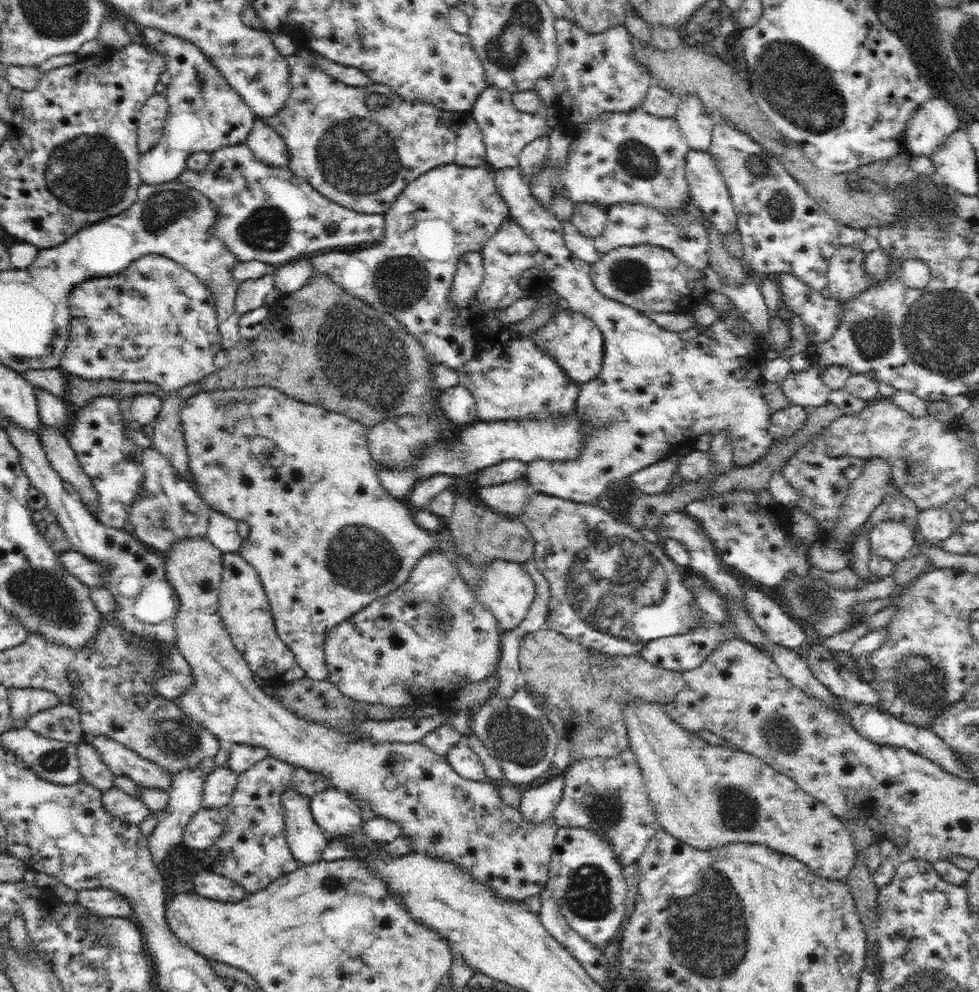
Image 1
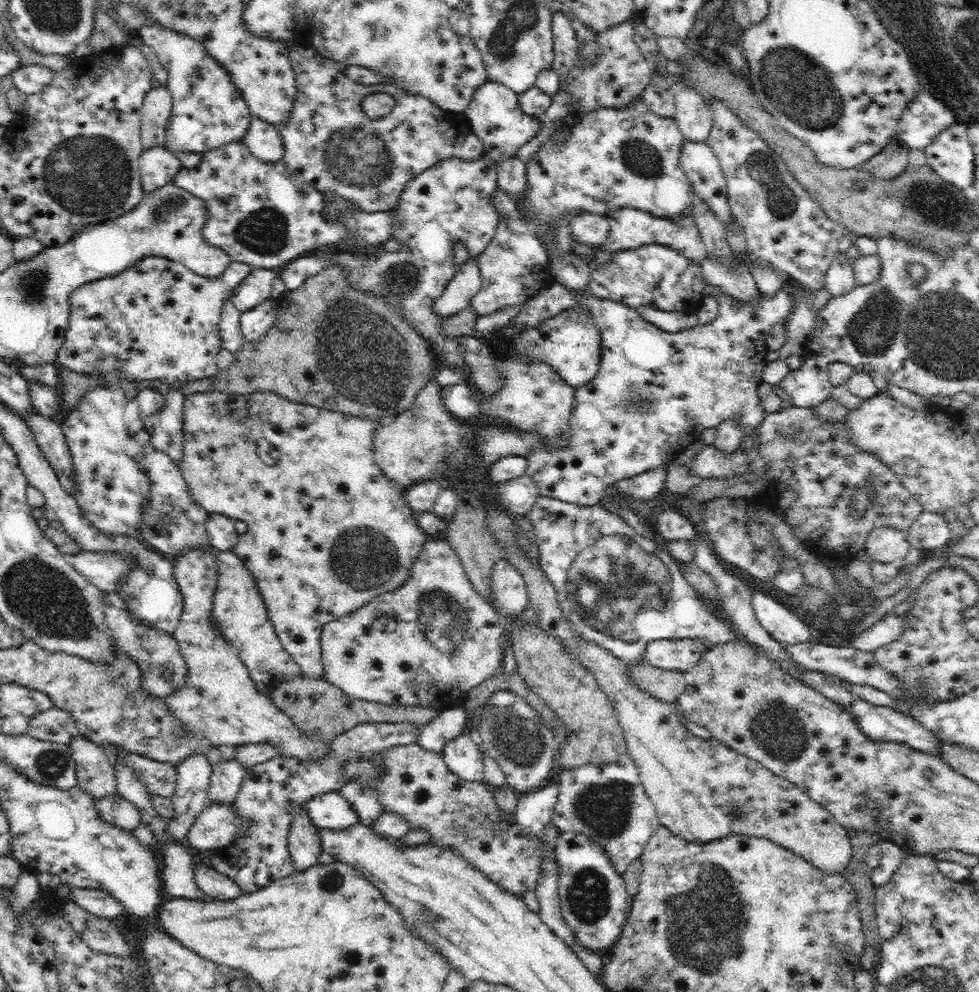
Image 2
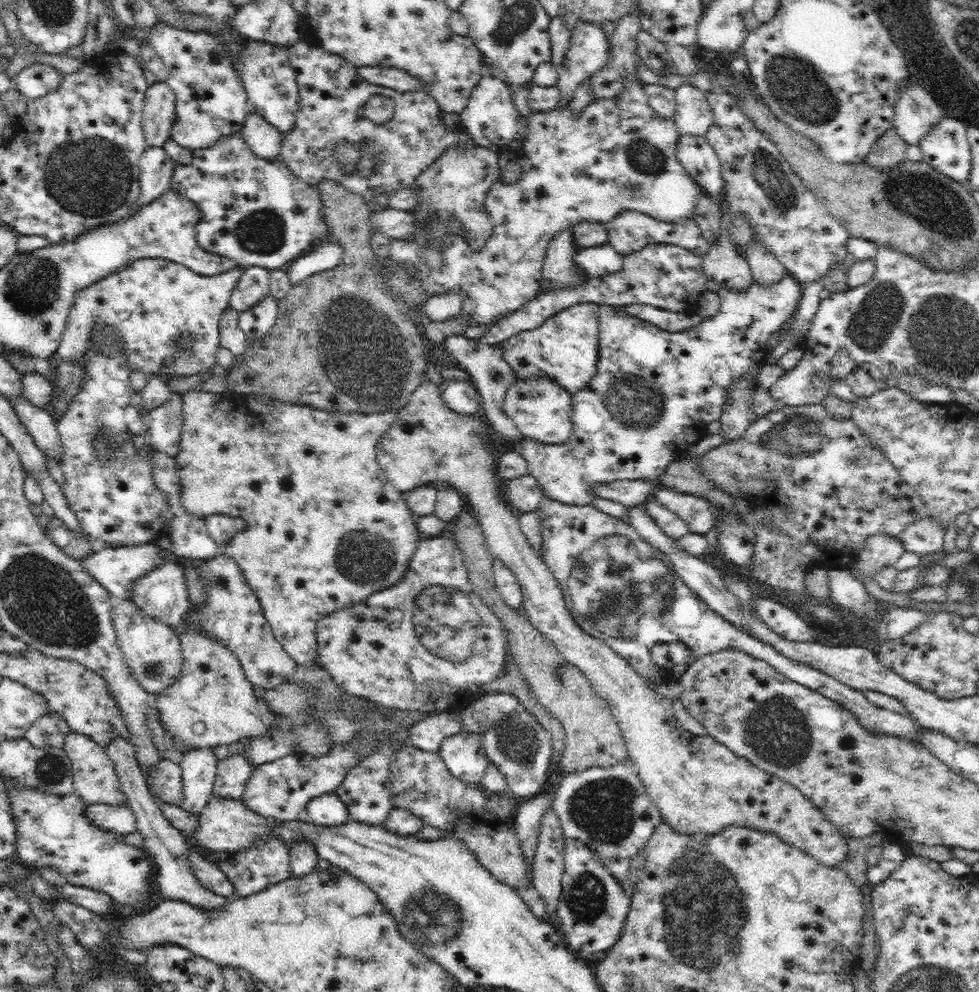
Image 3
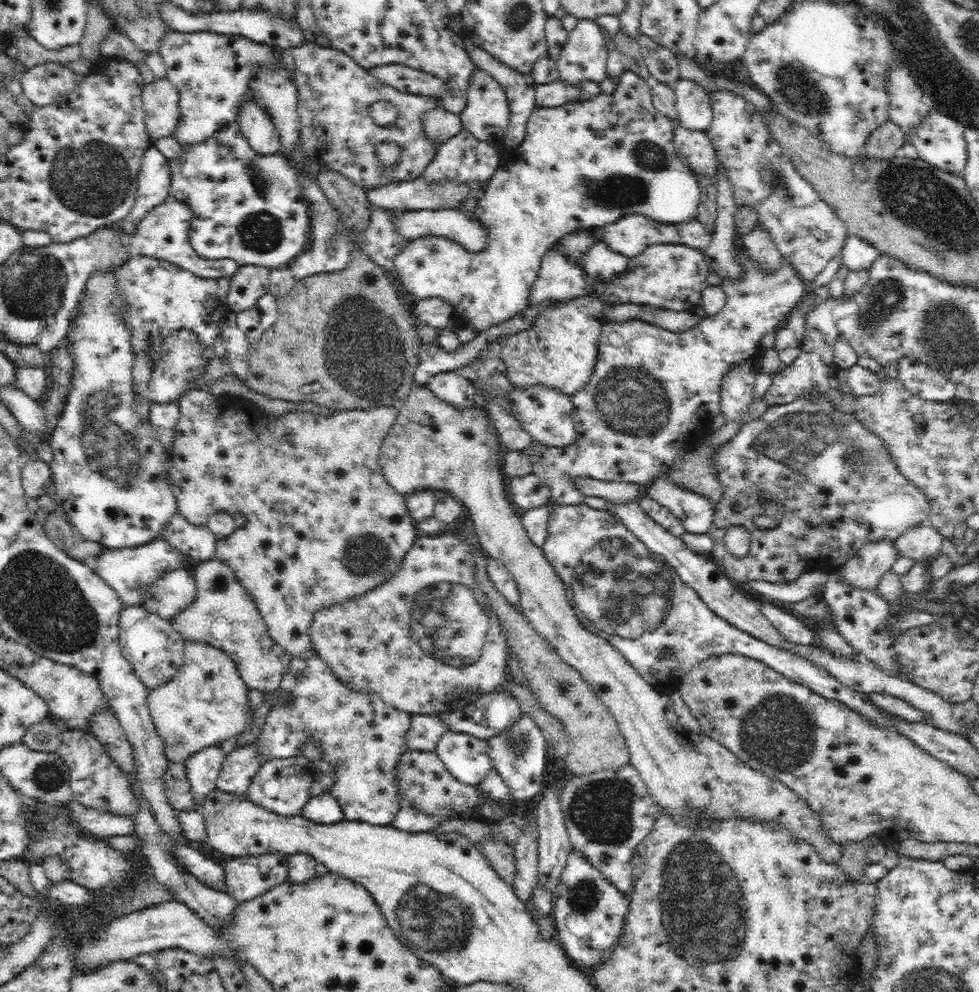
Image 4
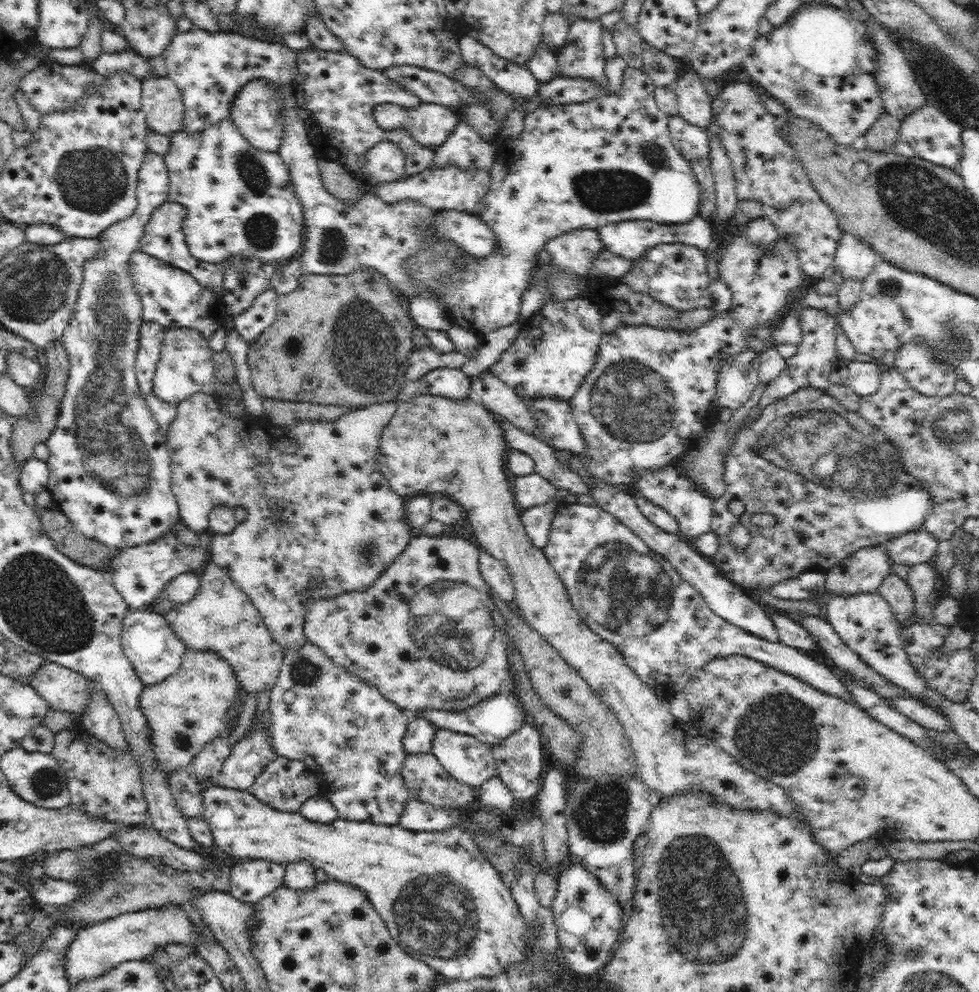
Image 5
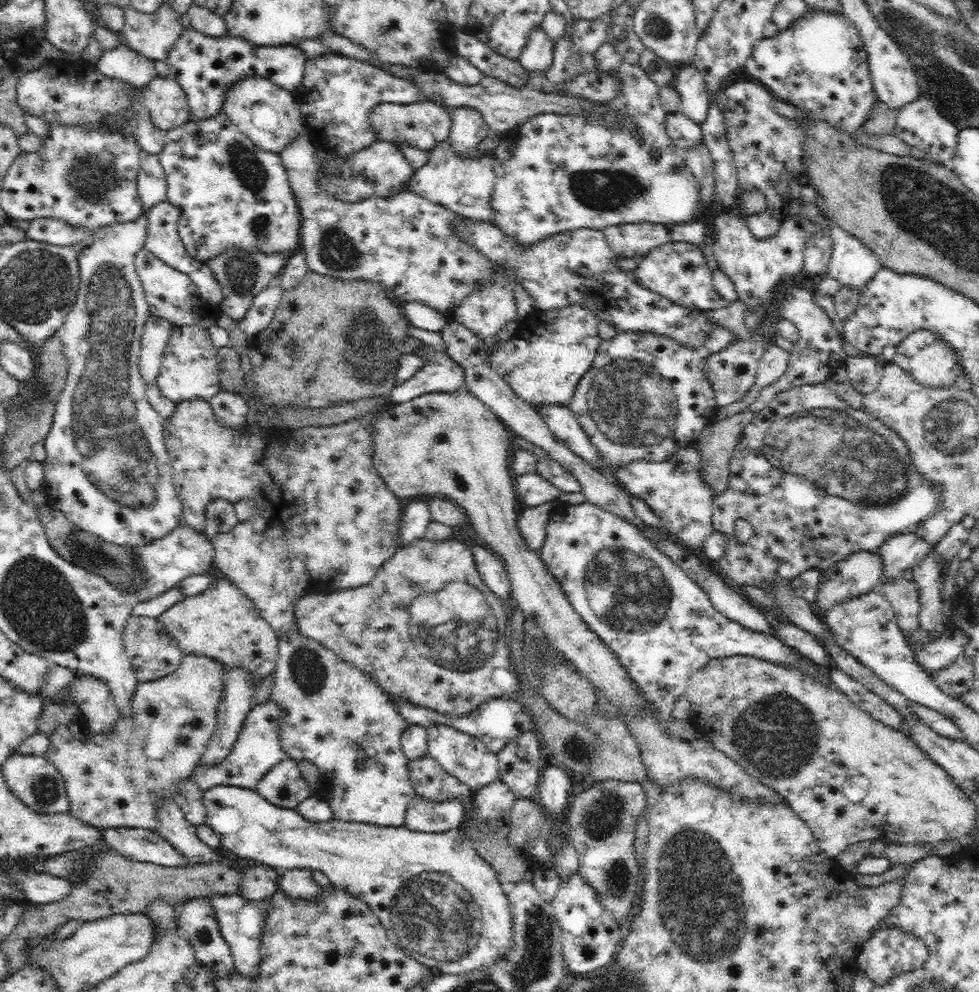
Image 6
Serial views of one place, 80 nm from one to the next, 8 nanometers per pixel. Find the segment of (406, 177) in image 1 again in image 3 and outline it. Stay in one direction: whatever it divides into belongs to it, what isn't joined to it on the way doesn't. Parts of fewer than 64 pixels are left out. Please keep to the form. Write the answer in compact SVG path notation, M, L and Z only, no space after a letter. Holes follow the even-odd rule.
M300 39L289 48L289 59L292 69L296 72L299 90L299 109L293 129L281 137L282 159L290 170L304 182L317 186L322 180L335 180L346 190L359 194L373 210L380 210L376 196L392 194L398 188L413 186L415 178L424 172L444 154L448 148L459 146L470 148L475 144L474 139L461 125L456 131L450 131L440 116L437 100L425 89L410 92L398 92L364 80L358 73L357 67L346 62L339 54L326 52L316 43ZM380 93L394 100L395 112L392 120L382 124L370 121L364 113L365 102L372 95Z

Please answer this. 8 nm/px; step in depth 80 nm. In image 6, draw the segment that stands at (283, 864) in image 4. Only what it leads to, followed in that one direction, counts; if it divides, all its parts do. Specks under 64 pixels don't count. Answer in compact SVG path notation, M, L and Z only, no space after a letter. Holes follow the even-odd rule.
M267 865L252 866L241 873L239 895L248 900L264 900L280 889L281 871Z

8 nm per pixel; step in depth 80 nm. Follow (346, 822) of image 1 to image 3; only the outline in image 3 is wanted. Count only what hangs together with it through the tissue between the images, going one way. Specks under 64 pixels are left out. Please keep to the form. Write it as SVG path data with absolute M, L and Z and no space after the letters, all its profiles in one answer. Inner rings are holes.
M327 793L314 798L305 808L309 822L324 827L341 826L350 821L344 802L336 793Z

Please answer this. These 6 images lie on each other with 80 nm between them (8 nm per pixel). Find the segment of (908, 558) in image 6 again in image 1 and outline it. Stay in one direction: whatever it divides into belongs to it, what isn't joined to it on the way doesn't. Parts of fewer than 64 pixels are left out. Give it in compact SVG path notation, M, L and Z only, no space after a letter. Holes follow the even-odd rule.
M928 507L918 513L916 530L924 536L926 545L940 545L952 533L950 511L944 507Z

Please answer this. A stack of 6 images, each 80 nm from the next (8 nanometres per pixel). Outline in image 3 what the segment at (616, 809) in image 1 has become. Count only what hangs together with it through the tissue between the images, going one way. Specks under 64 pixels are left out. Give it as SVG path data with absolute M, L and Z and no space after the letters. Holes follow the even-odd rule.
M627 756L623 761L614 763L609 767L593 766L583 771L568 773L566 778L560 782L560 788L554 790L554 792L554 811L560 819L560 825L562 825L565 836L584 842L597 855L602 866L610 871L620 884L626 887L625 883L632 858L646 847L656 826L662 823L658 807L650 801L632 759Z

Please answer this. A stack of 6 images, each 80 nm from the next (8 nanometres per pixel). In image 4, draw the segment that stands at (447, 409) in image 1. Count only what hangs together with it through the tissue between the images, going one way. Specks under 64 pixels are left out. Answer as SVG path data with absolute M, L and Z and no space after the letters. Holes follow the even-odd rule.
M454 372L436 374L426 385L430 392L440 400L456 408L472 408L475 406L476 393L474 380L468 380Z

